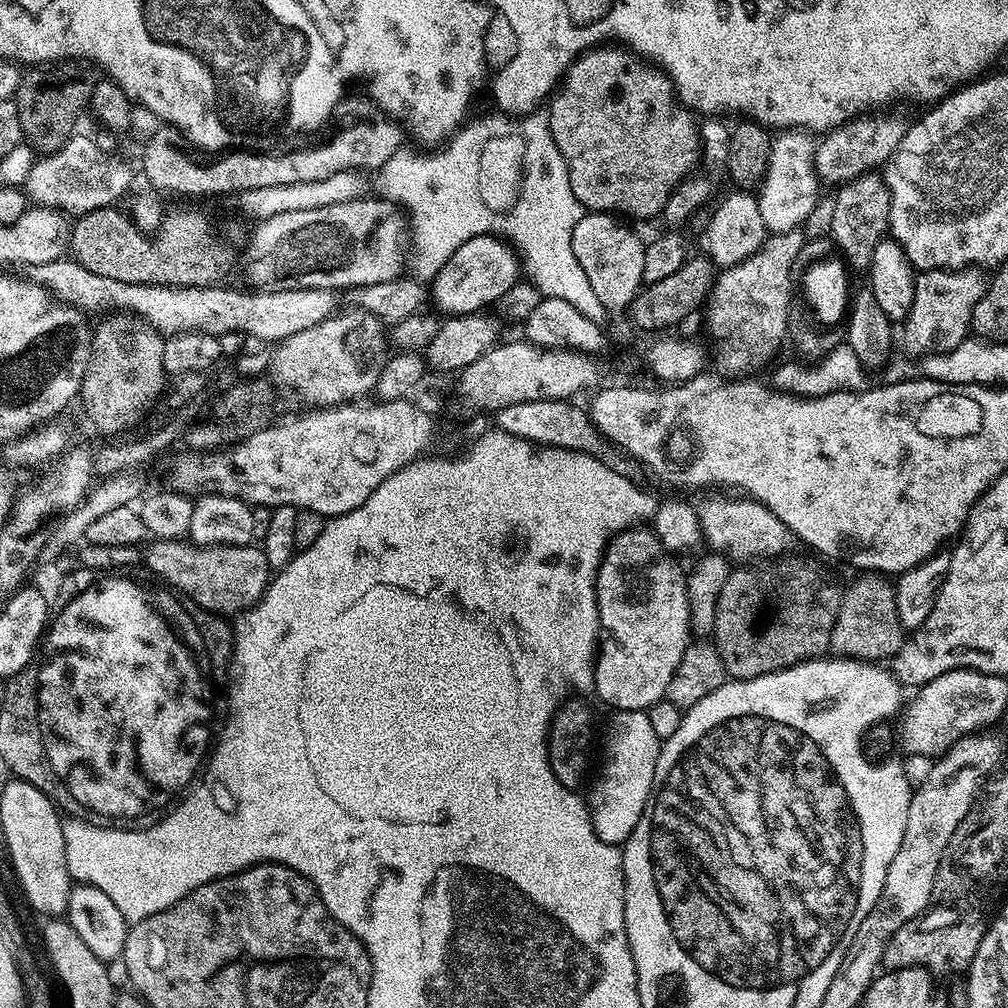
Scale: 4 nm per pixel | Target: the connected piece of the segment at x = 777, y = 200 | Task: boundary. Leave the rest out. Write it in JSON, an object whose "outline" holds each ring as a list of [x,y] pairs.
{"outline":[[[784,130],[773,139],[768,169],[758,185],[762,222],[769,233],[783,234],[797,231],[801,227],[800,223],[815,210],[816,203],[820,200],[820,188],[822,189],[822,181],[816,175],[816,146],[817,141],[804,130]]]}

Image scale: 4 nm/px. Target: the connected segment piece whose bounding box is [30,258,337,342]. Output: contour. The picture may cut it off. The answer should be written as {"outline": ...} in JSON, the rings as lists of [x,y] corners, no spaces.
{"outline":[[[61,258],[46,262],[44,265],[38,265],[33,267],[30,272],[31,279],[37,284],[41,284],[42,287],[48,289],[57,300],[72,304],[75,308],[83,310],[85,313],[93,314],[92,312],[100,312],[99,314],[108,314],[113,310],[119,310],[121,312],[133,312],[135,316],[140,316],[143,320],[155,326],[162,334],[171,334],[173,332],[209,332],[212,336],[220,336],[226,331],[238,331],[243,333],[245,337],[251,338],[253,336],[256,340],[272,340],[271,342],[279,342],[290,338],[294,334],[298,334],[298,330],[310,330],[310,326],[318,326],[318,322],[322,322],[328,316],[333,315],[337,311],[336,308],[336,296],[335,291],[326,288],[311,288],[310,290],[278,290],[277,292],[262,292],[259,290],[243,290],[239,292],[236,288],[220,288],[224,286],[209,286],[207,288],[171,288],[170,286],[162,286],[161,284],[131,284],[130,282],[118,282],[113,278],[102,278],[102,274],[90,274],[90,270],[86,270],[80,264],[77,264],[75,260],[71,258]]]}

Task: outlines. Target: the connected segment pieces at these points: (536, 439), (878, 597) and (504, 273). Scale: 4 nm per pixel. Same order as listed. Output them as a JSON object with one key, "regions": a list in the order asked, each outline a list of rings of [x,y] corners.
{"regions":[[[[531,400],[515,405],[516,428],[515,435],[521,436],[537,446],[551,446],[553,448],[568,448],[570,451],[585,452],[587,456],[595,456],[605,467],[612,468],[628,480],[636,480],[638,465],[635,460],[621,454],[613,445],[601,436],[592,423],[592,417],[568,400]]],[[[860,574],[849,588],[843,589],[834,634],[830,634],[828,652],[846,660],[888,662],[904,644],[906,631],[898,618],[895,606],[895,587],[883,575]]],[[[483,235],[470,238],[451,254],[430,281],[430,300],[448,316],[479,313],[495,305],[506,290],[510,290],[522,276],[522,264],[511,244],[499,236]]]]}

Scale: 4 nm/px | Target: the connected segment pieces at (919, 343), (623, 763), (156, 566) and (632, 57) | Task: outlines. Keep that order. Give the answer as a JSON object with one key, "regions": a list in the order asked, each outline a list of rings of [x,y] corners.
{"regions":[[[[975,266],[921,271],[914,286],[914,306],[910,306],[910,314],[902,324],[904,348],[909,352],[905,353],[912,358],[923,358],[953,352],[959,344],[969,339],[974,306],[978,306],[985,287],[985,273]]],[[[620,710],[613,716],[616,717],[608,724],[608,741],[604,744],[604,765],[600,768],[600,777],[592,784],[592,793],[586,796],[586,803],[598,838],[620,846],[630,838],[634,826],[638,826],[638,818],[652,795],[662,741],[650,727],[647,711]]],[[[184,538],[153,539],[151,543],[142,552],[142,560],[148,563],[149,570],[154,575],[161,576],[156,578],[163,581],[167,587],[186,594],[206,611],[232,618],[255,609],[270,583],[270,567],[263,547],[201,546]]],[[[593,46],[581,52],[568,65],[547,108],[548,129],[568,167],[570,190],[589,213],[660,216],[676,185],[690,176],[701,159],[697,117],[682,103],[672,77],[623,46]]]]}

